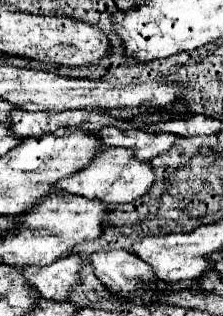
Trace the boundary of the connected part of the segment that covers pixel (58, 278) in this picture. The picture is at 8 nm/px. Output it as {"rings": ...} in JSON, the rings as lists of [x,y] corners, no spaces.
{"rings":[[[67,255],[51,265],[21,267],[27,283],[33,285],[45,299],[69,299],[71,289],[79,283],[83,259],[79,255]]]}

